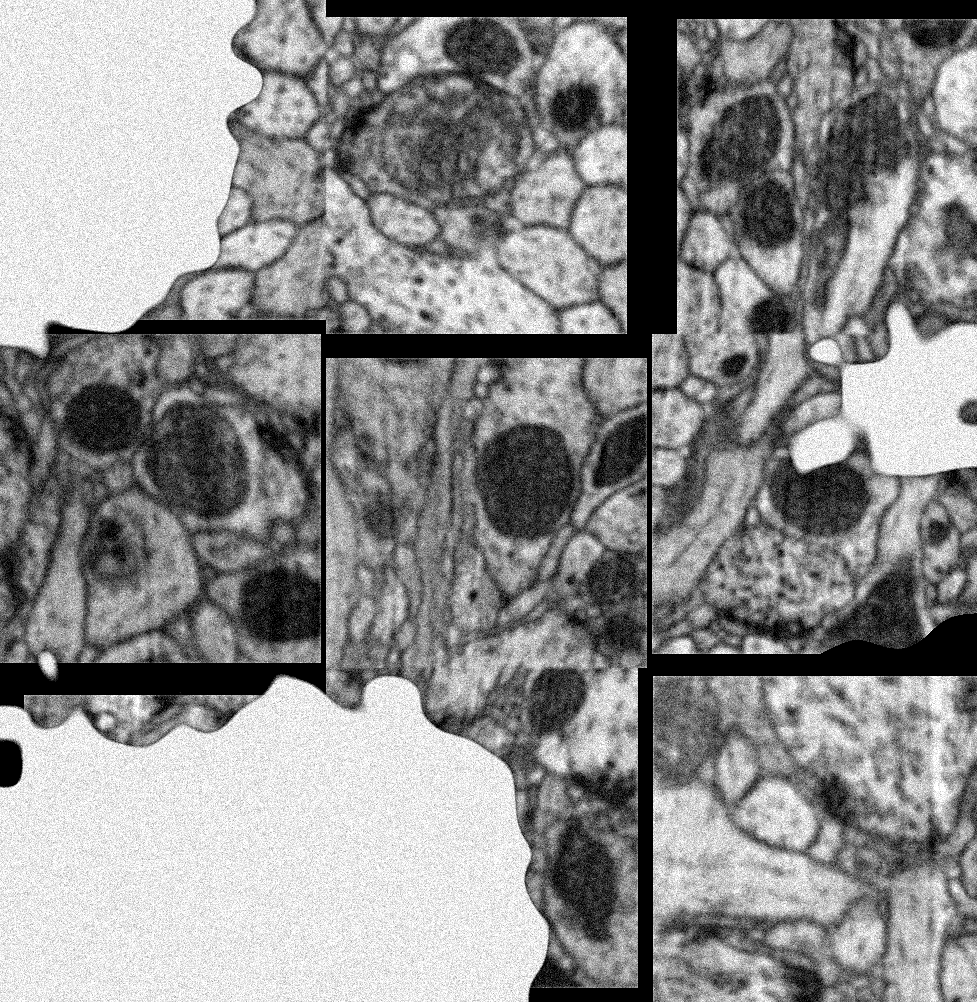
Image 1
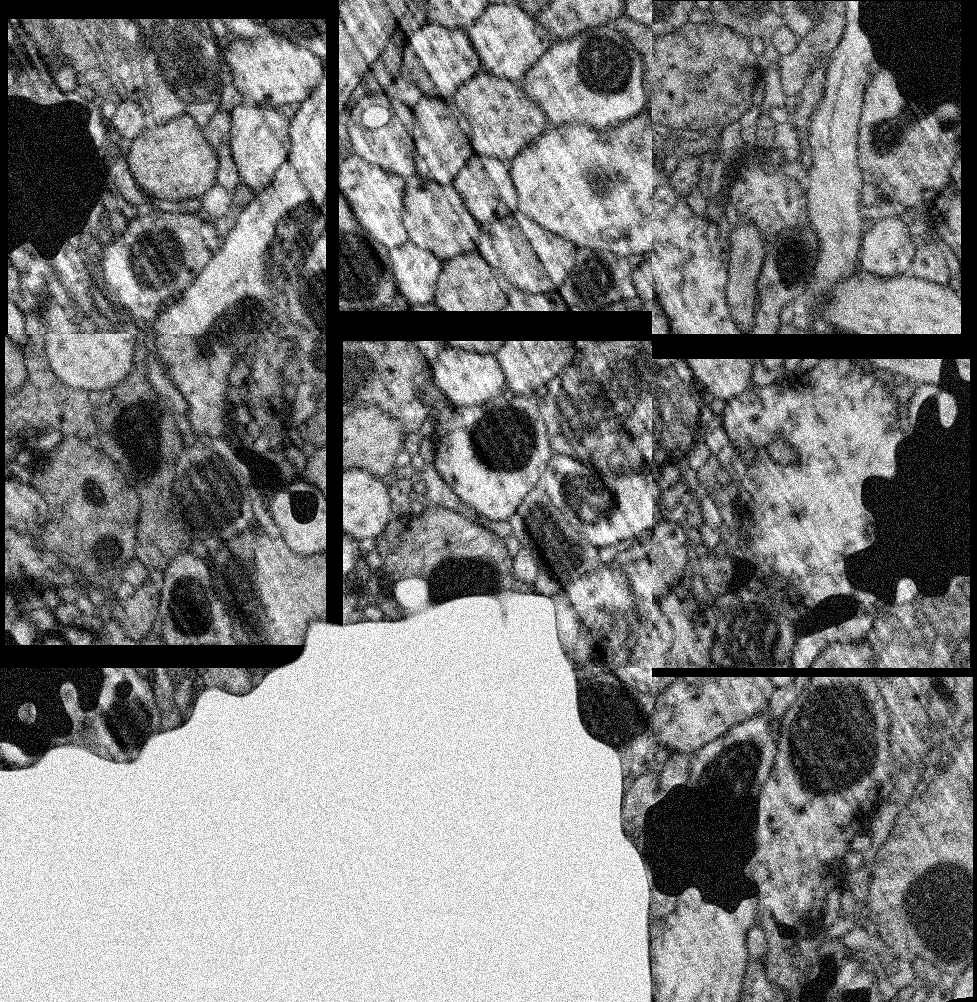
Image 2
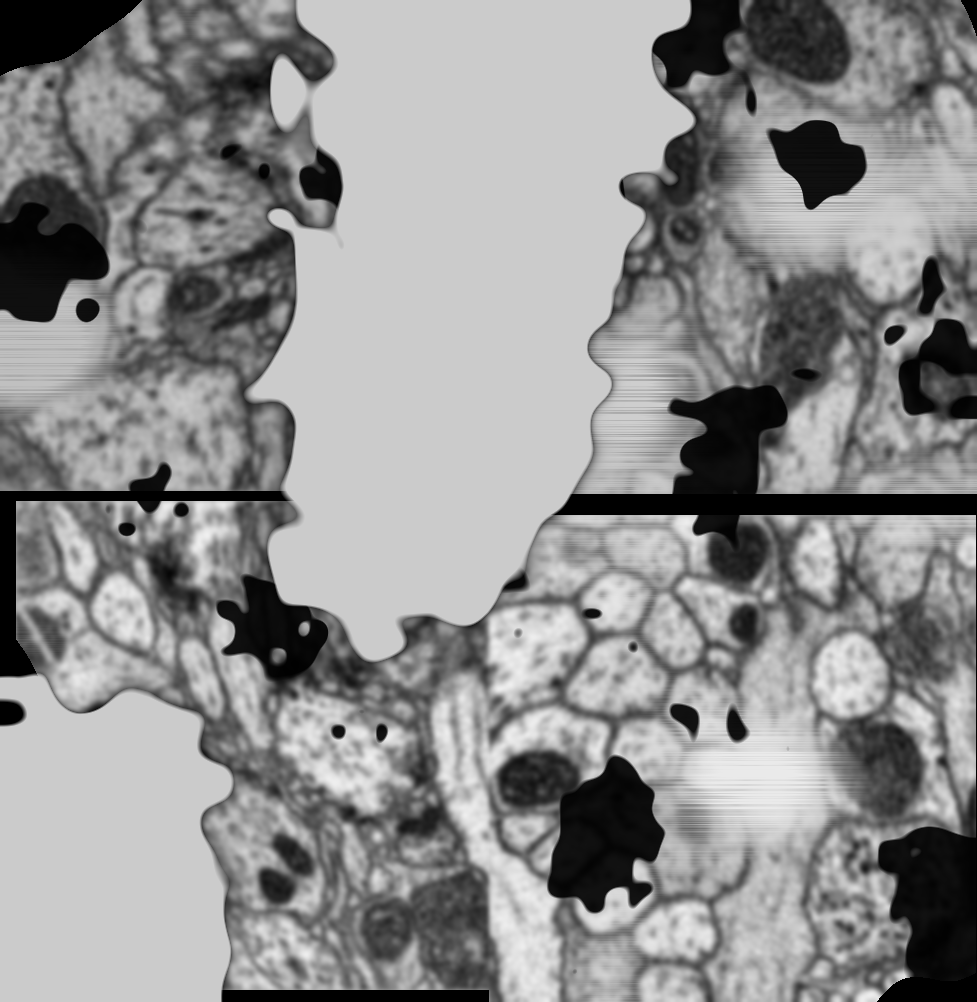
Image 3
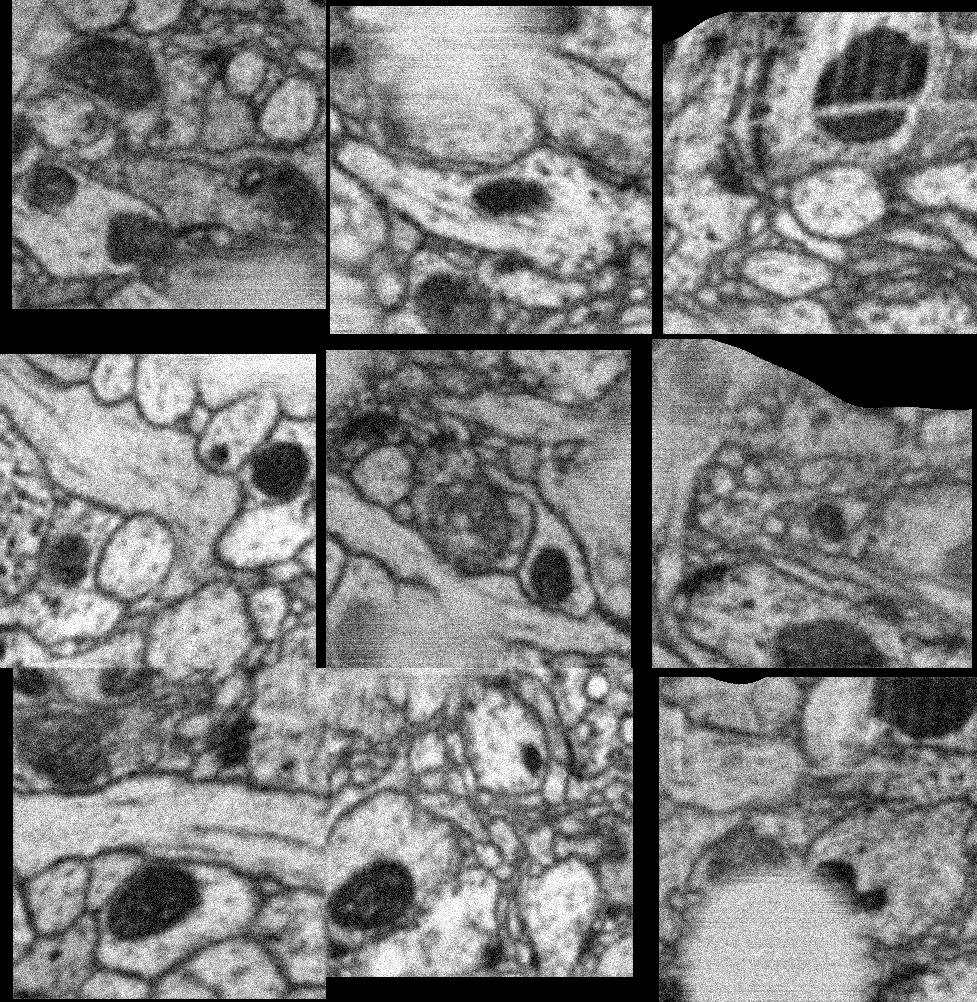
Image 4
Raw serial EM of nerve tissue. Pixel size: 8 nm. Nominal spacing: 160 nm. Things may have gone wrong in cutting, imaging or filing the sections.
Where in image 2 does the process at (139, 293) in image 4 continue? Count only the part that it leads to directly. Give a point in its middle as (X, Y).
(90, 342)

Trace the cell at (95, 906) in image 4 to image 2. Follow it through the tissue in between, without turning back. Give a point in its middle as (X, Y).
(645, 4)

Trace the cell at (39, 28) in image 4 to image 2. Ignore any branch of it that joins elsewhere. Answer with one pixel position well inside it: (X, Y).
(418, 270)

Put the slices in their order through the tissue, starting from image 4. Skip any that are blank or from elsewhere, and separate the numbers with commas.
4, 3, 1, 2

